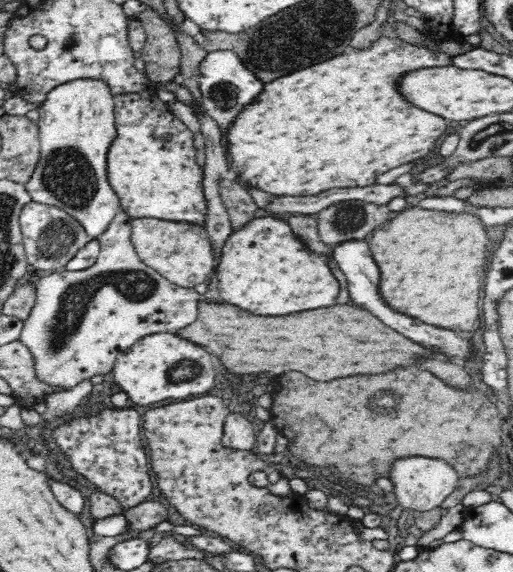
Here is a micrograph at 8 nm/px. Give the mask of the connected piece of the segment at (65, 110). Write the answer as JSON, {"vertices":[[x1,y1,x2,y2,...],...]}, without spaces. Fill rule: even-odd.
{"vertices":[[73,80,72,83,65,83,60,87,53,88,48,94,43,110,38,110,40,119,37,123,41,158,31,180,27,183,28,191,32,193,33,201,61,208,77,220,90,240,67,262,65,266,67,271,82,271,91,268,97,262,100,253,98,238,108,230,108,226,113,222,115,215,122,209,119,202,120,198,108,175,109,149,119,136,114,99,115,97,106,90,105,83]]}

